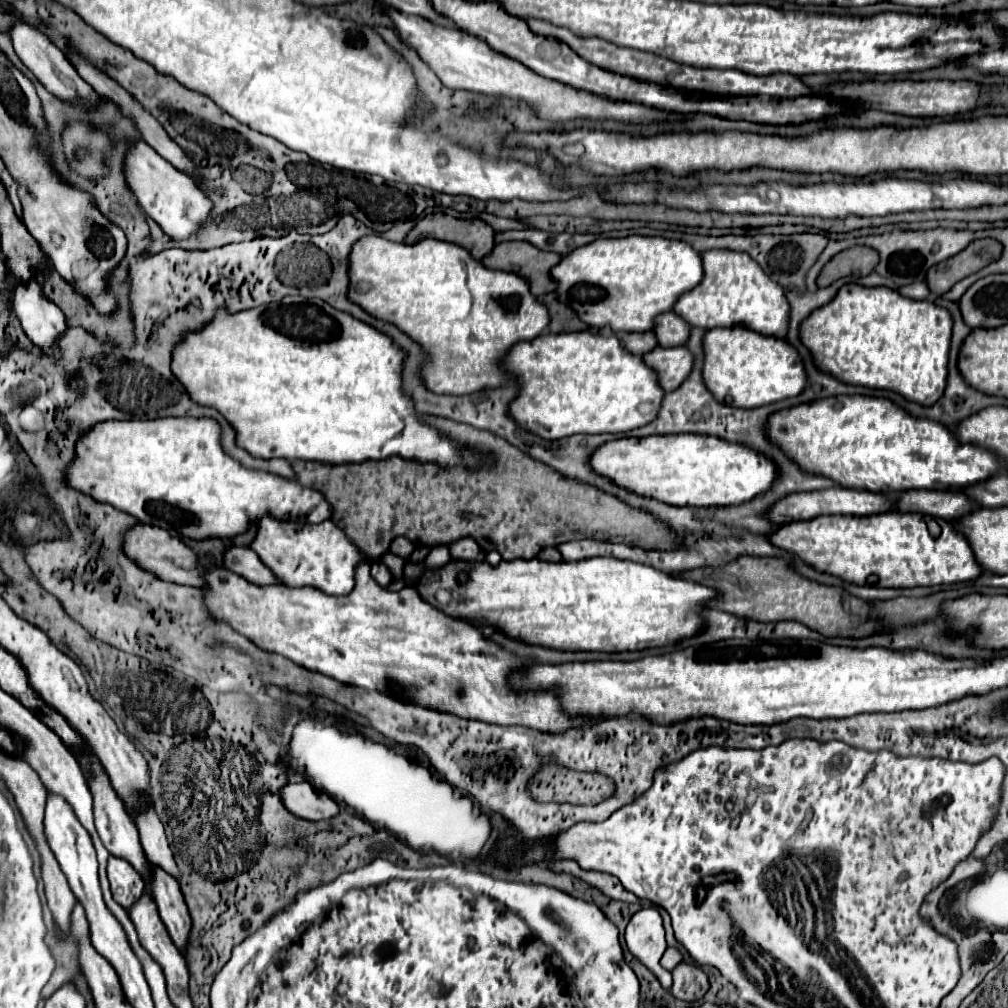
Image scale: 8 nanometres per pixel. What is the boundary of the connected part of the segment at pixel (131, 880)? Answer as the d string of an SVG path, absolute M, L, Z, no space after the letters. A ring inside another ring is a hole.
M109 857L107 861L107 877L111 883L113 899L129 909L145 891L145 879L133 869L133 865L121 857Z

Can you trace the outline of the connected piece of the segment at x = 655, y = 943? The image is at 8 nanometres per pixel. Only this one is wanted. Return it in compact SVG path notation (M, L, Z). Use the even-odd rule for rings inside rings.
M647 907L637 911L625 931L625 941L629 951L647 965L659 979L659 983L669 989L671 987L671 973L659 965L659 959L667 947L665 931L661 915L655 907Z

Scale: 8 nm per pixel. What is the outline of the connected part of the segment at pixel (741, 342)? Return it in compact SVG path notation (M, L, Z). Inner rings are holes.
M709 329L703 335L705 387L717 401L733 407L761 407L799 395L805 385L805 369L797 351L783 339L765 337L751 329Z

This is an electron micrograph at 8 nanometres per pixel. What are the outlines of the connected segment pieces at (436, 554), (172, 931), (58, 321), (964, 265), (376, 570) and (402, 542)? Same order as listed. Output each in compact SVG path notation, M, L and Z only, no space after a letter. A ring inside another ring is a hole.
M447 545L435 546L430 549L427 559L423 565L431 565L431 567L443 567L447 561L451 561L449 553L447 553Z
M149 865L149 871L151 871L149 889L151 889L153 901L159 907L159 915L163 919L173 943L179 949L183 949L189 939L191 917L189 917L185 899L181 895L179 883L175 877L165 873L163 869L157 869L155 865Z
M33 281L33 285L15 285L13 309L15 319L21 323L27 337L53 355L49 347L55 337L67 329L67 321L61 309L43 295L41 283Z
M977 239L971 241L961 253L949 257L943 263L937 263L927 273L927 287L935 295L947 293L957 281L965 279L967 275L979 271L981 267L989 265L991 261L1001 257L1001 245L995 239Z
M383 561L371 563L371 573L373 573L373 579L375 579L381 587L387 587L387 585L393 581L393 575L391 575L389 567L387 567Z
M397 537L393 543L391 543L391 553L393 555L399 555L401 559L407 559L411 553L413 553L413 549L415 549L415 545L407 539L407 537Z

